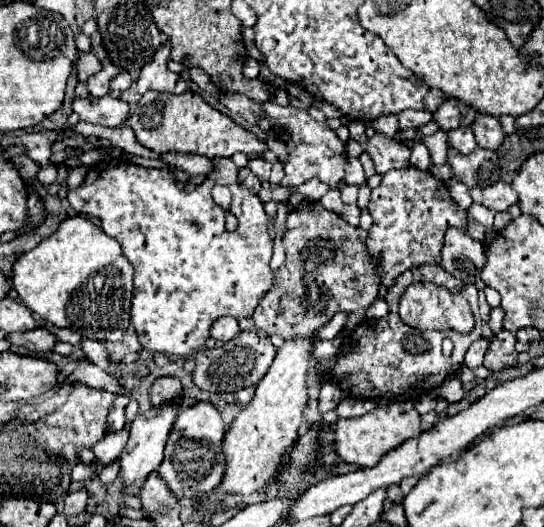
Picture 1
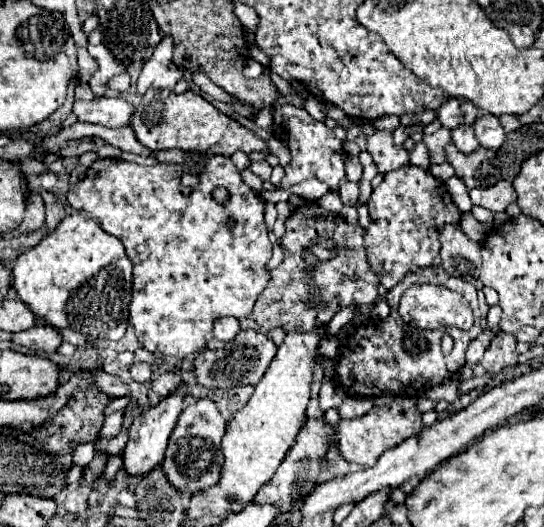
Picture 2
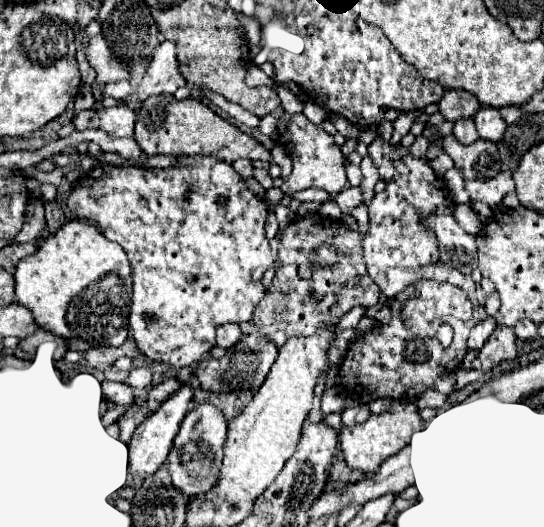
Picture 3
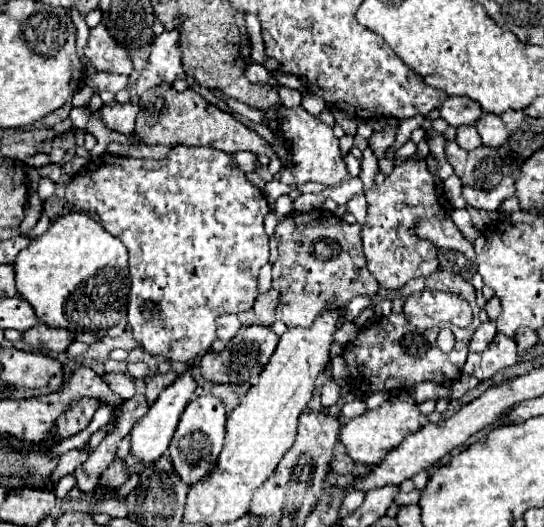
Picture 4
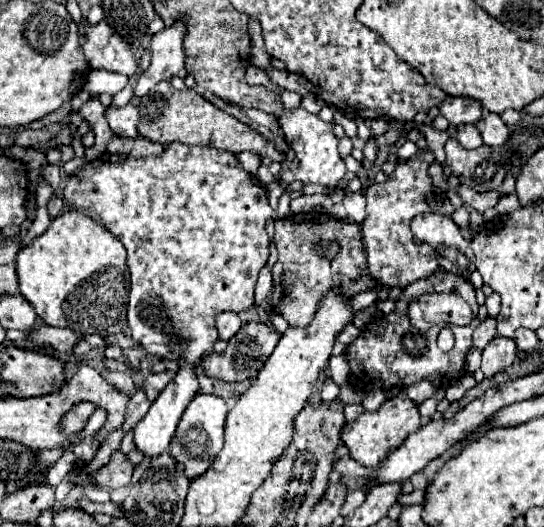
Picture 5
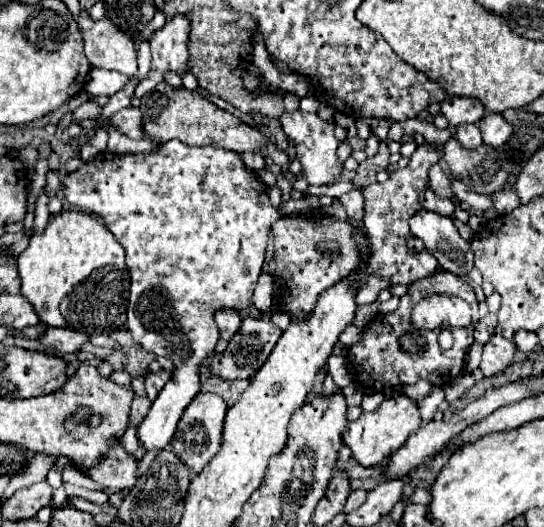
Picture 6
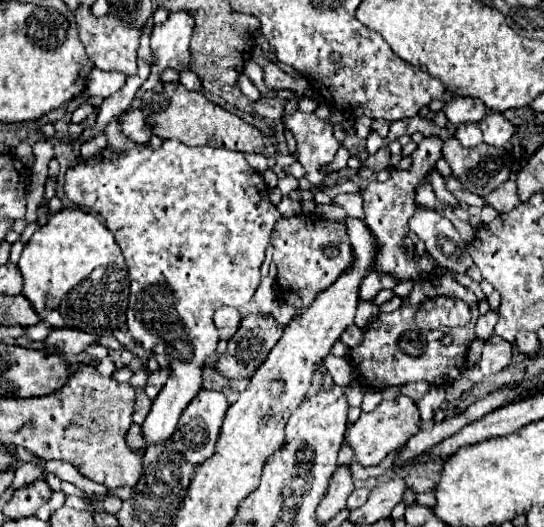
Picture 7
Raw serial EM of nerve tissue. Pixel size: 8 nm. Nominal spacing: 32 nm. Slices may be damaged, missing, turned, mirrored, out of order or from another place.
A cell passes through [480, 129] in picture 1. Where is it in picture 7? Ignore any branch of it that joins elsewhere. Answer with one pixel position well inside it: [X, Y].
[498, 130]

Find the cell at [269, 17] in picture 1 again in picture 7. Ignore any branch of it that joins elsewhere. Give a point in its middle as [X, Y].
[307, 2]

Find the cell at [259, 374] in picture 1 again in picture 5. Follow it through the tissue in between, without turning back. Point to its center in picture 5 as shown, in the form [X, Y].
[247, 352]

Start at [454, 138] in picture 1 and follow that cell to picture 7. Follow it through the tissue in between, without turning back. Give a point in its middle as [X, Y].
[470, 136]

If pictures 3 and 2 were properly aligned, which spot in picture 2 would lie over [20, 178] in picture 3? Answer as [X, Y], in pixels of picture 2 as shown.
[19, 171]

